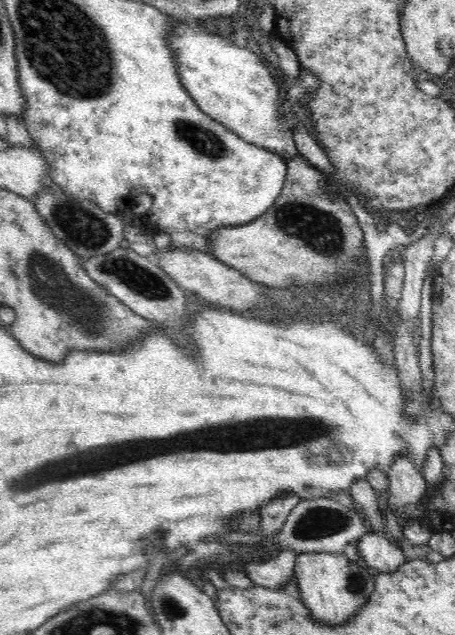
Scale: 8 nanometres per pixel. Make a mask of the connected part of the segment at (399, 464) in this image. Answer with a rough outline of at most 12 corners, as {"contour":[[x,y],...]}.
{"contour":[[406,454],[389,477],[388,506],[417,504],[426,492],[423,472]]}

